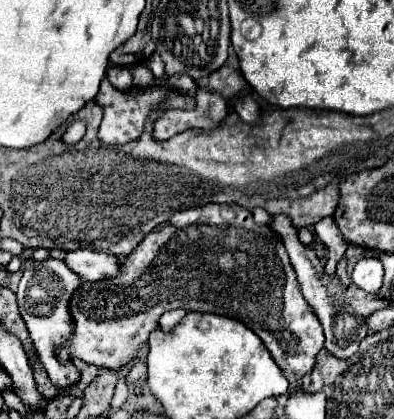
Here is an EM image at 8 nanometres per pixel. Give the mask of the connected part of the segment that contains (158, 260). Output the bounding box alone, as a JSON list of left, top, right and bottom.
[55,204,325,374]

